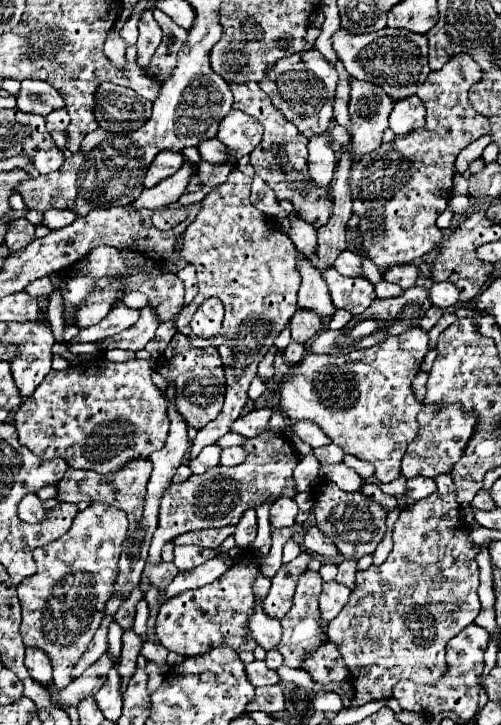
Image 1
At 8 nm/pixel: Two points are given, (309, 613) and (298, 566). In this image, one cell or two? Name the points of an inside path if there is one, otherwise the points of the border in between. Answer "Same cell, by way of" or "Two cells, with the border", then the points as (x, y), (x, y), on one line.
Two cells, with the border (280, 621), (291, 609), (299, 576), (308, 569)

